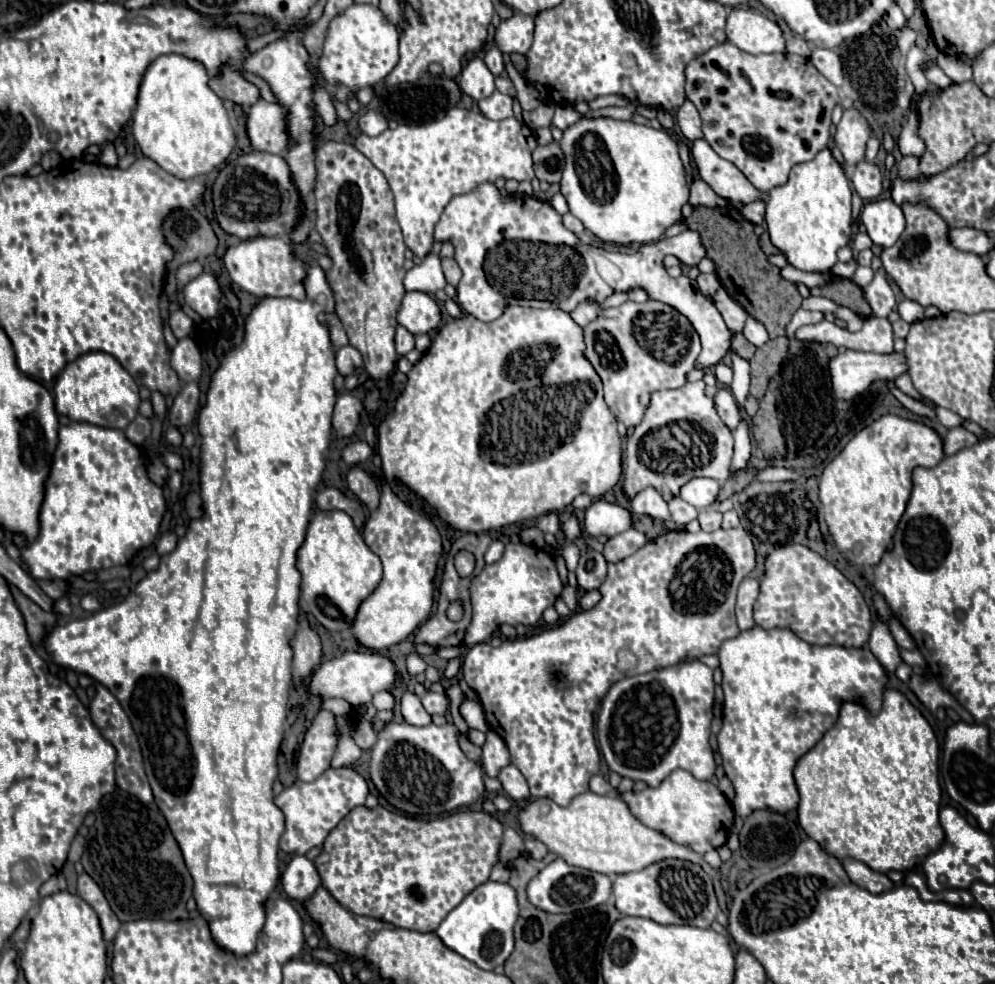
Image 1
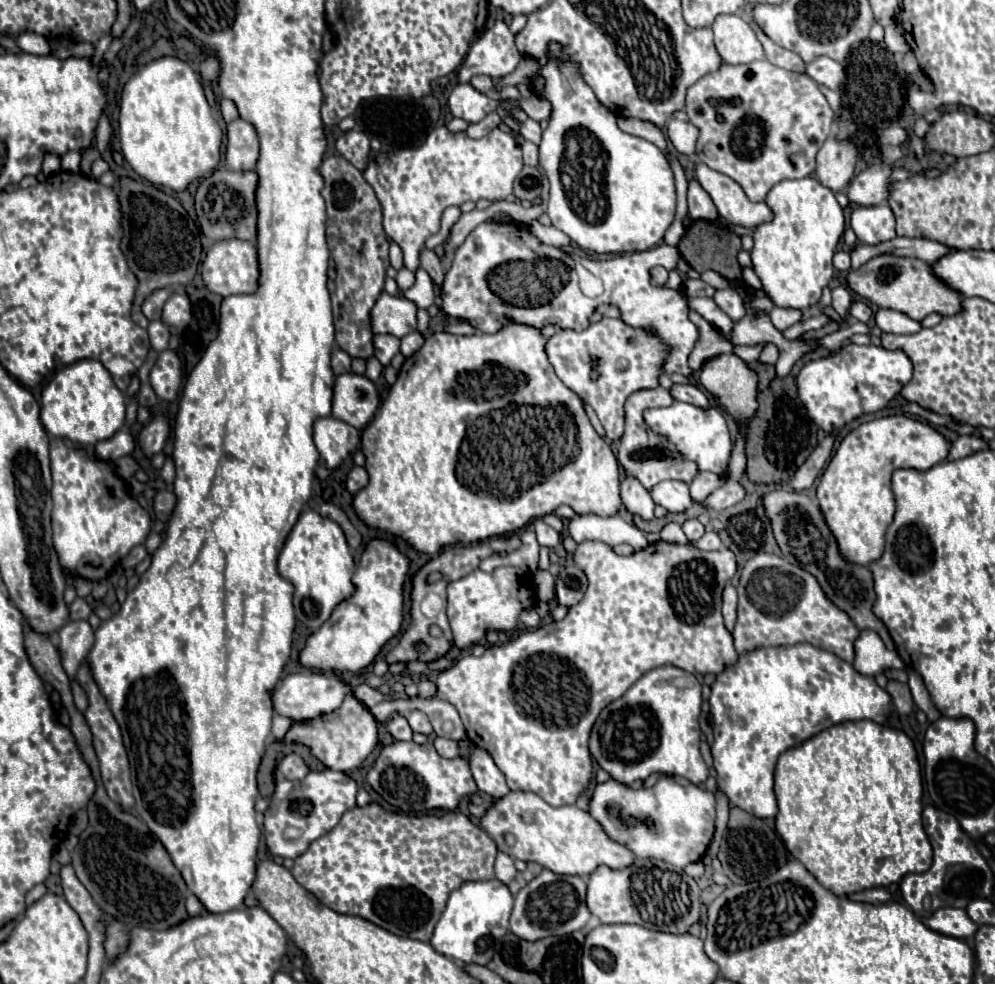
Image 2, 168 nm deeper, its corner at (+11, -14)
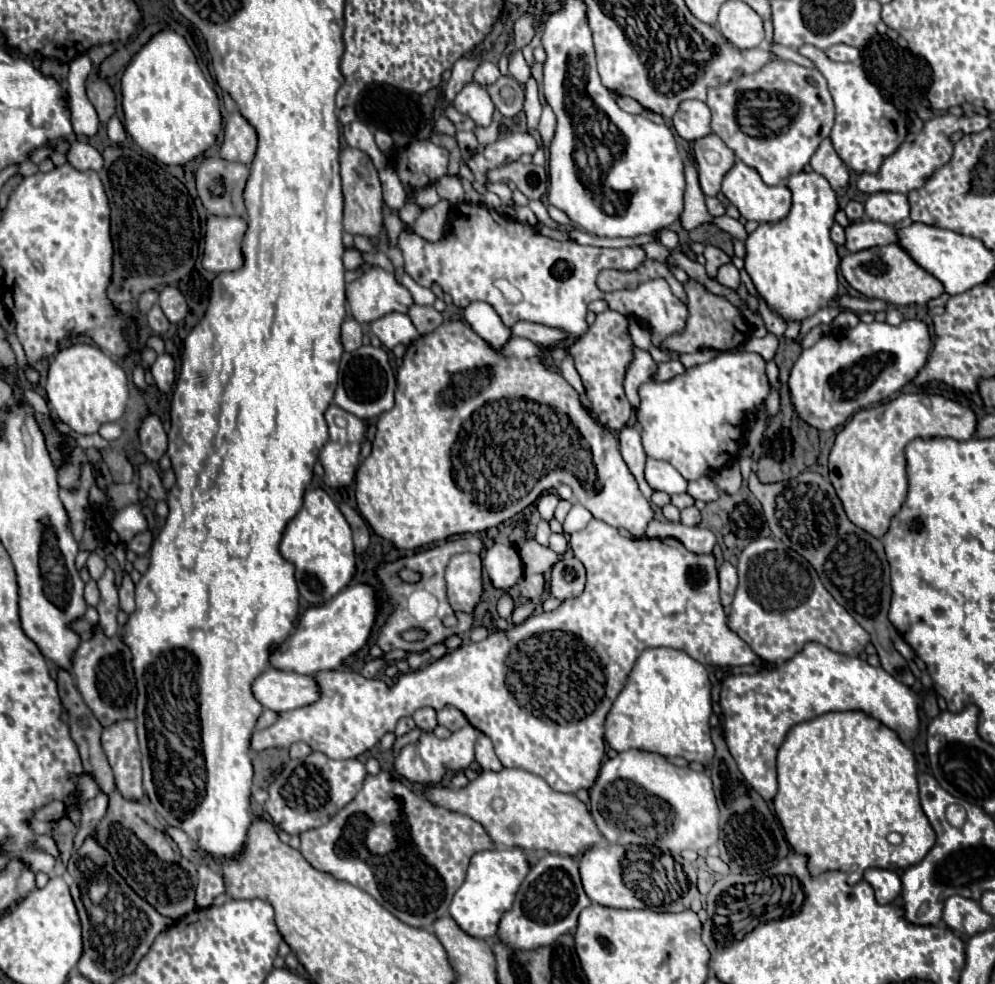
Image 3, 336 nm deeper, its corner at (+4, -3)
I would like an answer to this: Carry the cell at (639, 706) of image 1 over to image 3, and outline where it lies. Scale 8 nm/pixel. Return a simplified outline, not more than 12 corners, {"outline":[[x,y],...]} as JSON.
{"outline":[[639,655],[605,741],[709,765],[707,669]]}

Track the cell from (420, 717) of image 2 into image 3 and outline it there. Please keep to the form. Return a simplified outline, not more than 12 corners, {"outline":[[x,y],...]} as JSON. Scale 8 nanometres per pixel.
{"outline":[[417,709],[413,719],[421,731],[433,731],[437,727],[435,709]]}

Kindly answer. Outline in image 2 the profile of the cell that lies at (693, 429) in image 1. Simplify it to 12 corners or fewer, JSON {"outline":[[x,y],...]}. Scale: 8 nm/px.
{"outline":[[662,386],[624,404],[618,462],[646,490],[662,480],[690,484],[696,464],[654,434],[642,412],[670,406]]}

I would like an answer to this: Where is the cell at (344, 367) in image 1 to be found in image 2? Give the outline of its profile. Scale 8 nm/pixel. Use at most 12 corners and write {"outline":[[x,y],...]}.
{"outline":[[336,348],[332,352],[334,374],[350,370],[350,354]]}

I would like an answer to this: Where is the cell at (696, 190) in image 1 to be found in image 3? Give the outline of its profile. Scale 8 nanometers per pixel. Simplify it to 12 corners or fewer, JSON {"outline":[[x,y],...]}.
{"outline":[[717,135],[695,141],[701,191],[715,197],[735,153]]}

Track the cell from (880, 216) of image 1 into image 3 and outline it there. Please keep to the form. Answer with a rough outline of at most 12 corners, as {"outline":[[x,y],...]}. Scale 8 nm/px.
{"outline":[[873,193],[865,201],[871,221],[899,225],[909,217],[907,195]]}

